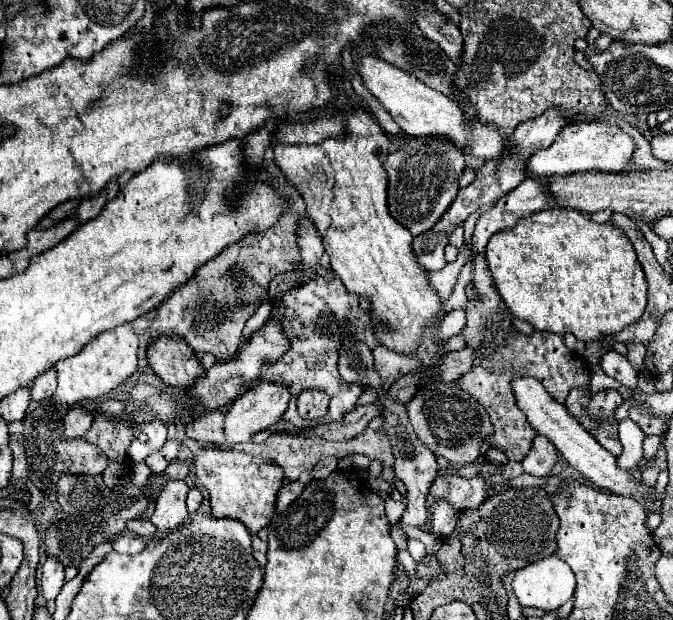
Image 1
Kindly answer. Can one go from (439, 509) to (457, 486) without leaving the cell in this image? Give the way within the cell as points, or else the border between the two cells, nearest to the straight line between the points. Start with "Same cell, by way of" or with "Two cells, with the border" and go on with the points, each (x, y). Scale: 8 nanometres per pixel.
Two cells, with the border (431, 532), (432, 522), (430, 522), (430, 518), (432, 516), (430, 516), (430, 504), (436, 498), (445, 498), (455, 509), (460, 511)

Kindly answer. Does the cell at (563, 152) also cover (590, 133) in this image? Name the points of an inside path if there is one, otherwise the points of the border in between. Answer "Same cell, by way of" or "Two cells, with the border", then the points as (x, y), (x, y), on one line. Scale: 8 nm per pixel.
Same cell, by way of (576, 140)

